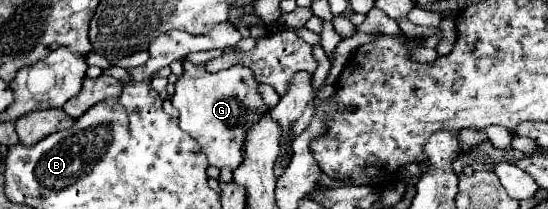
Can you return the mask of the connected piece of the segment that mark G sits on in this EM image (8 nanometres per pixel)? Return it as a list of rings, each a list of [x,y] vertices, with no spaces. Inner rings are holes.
[[[184,61],[184,75],[176,81],[176,91],[170,101],[180,111],[180,129],[198,141],[210,165],[218,169],[236,169],[242,163],[248,129],[256,125],[258,119],[270,109],[262,101],[252,69],[240,65],[218,73],[208,73],[204,65],[192,65]]]

